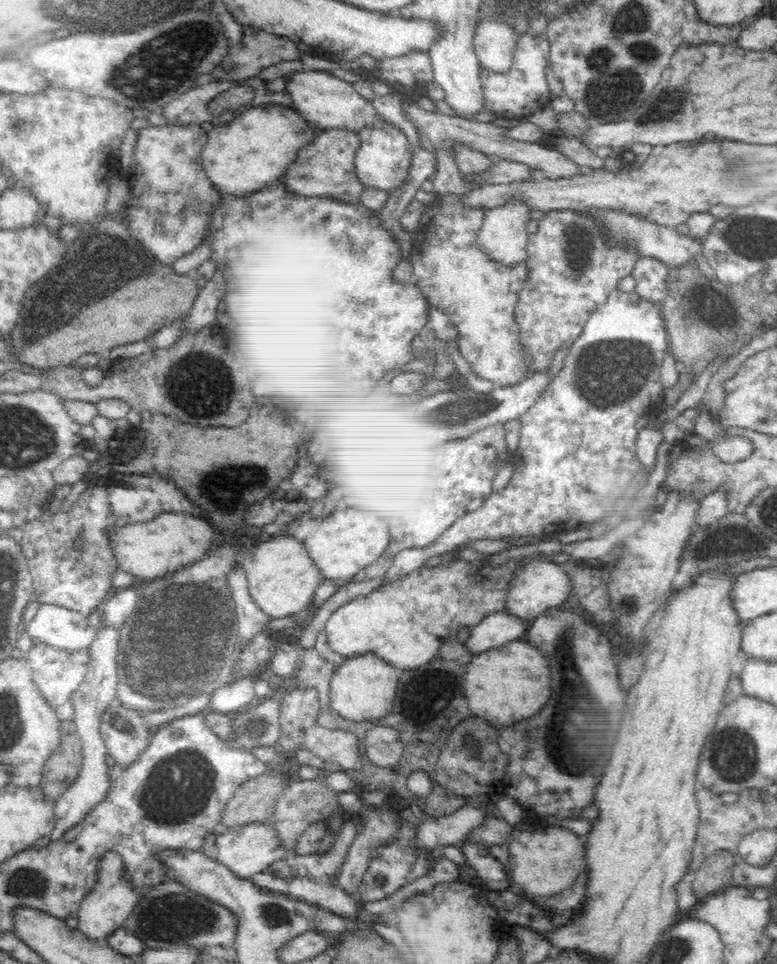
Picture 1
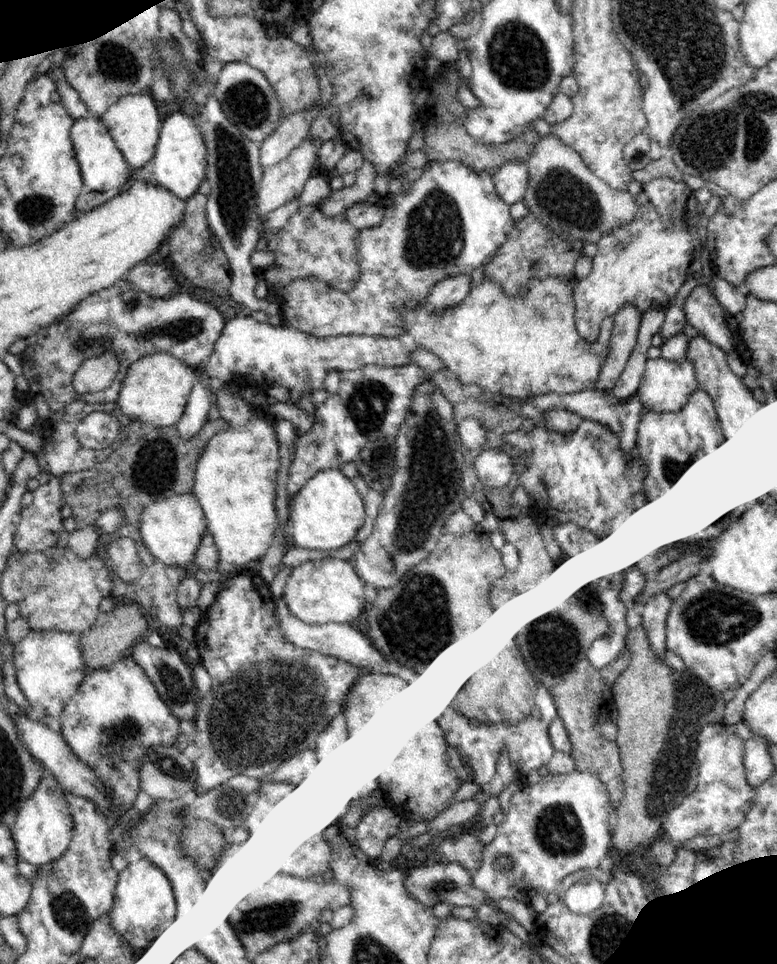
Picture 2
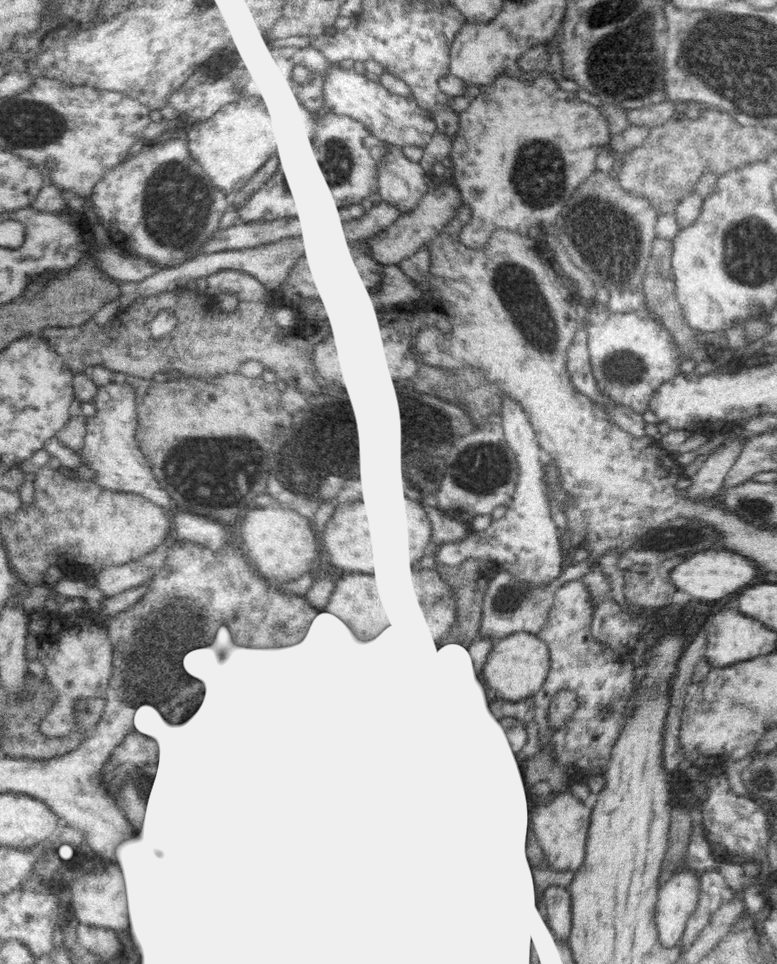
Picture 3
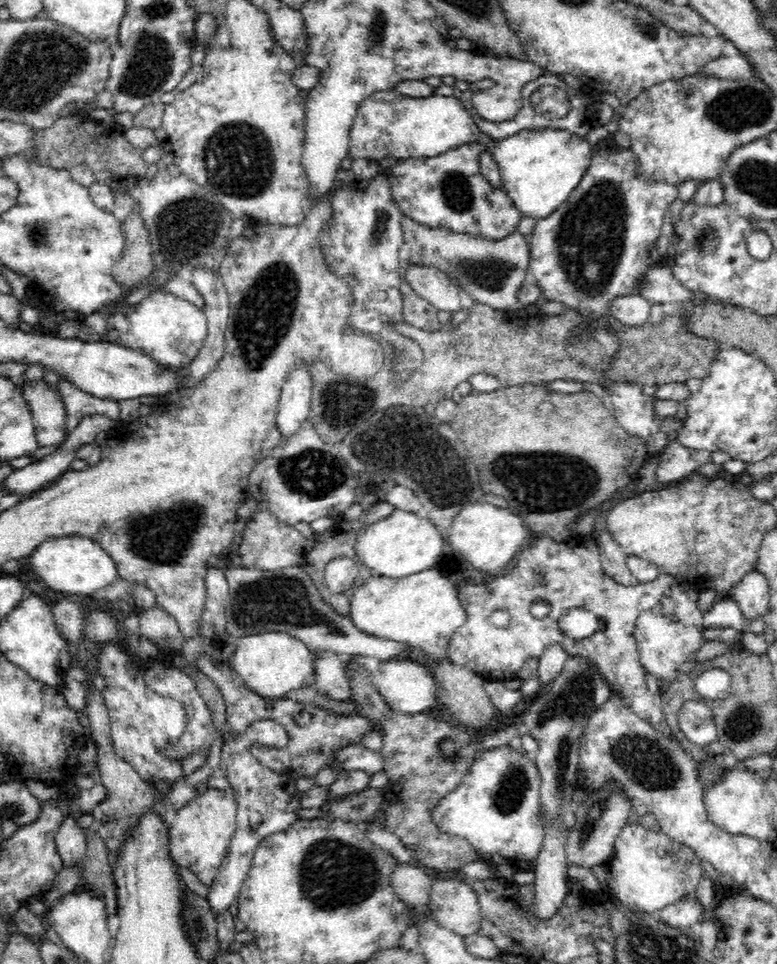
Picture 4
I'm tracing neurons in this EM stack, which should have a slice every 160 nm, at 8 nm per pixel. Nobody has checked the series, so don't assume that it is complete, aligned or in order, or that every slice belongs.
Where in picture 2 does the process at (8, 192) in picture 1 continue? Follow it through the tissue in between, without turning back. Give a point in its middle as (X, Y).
(757, 765)

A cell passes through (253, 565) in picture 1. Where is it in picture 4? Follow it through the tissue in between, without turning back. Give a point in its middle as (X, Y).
(490, 537)

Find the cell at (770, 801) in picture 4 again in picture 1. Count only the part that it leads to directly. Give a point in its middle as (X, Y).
(9, 819)

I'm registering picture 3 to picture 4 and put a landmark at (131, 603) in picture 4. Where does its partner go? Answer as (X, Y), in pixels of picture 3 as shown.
(640, 601)

